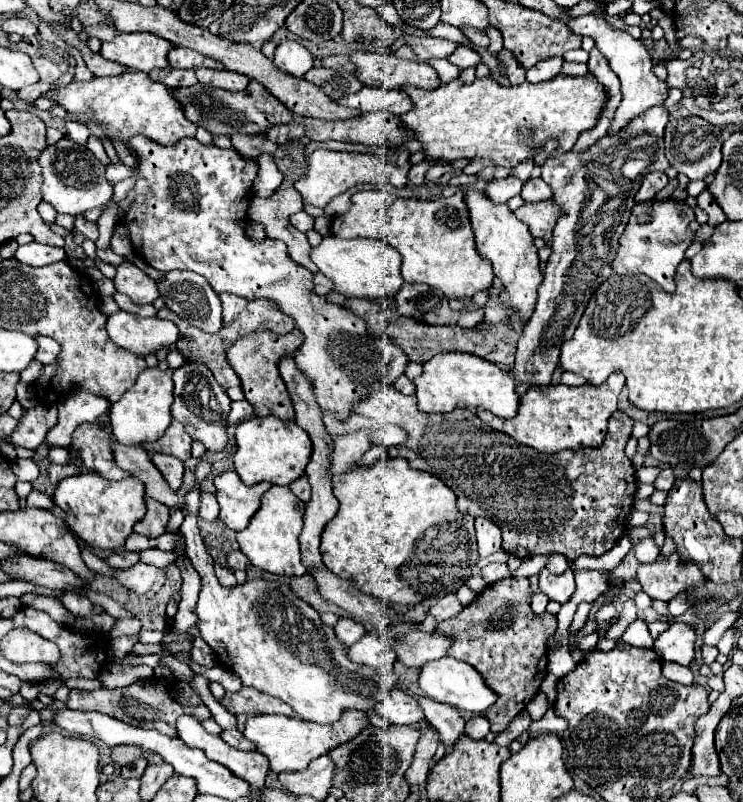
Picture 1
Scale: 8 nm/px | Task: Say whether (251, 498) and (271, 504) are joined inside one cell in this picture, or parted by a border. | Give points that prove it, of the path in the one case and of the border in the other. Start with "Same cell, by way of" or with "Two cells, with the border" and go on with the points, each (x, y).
Two cells, with the border (237, 532), (247, 528), (255, 512), (260, 508), (262, 497), (265, 495), (265, 492), (271, 489), (272, 485)

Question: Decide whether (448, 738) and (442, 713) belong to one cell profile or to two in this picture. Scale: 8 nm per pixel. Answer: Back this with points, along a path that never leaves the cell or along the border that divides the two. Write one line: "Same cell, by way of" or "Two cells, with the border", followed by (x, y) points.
Same cell, by way of (442, 725)

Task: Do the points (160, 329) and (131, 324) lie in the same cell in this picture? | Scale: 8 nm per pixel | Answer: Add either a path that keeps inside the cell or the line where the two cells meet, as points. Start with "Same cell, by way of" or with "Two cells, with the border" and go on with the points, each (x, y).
Same cell, by way of (146, 337)

